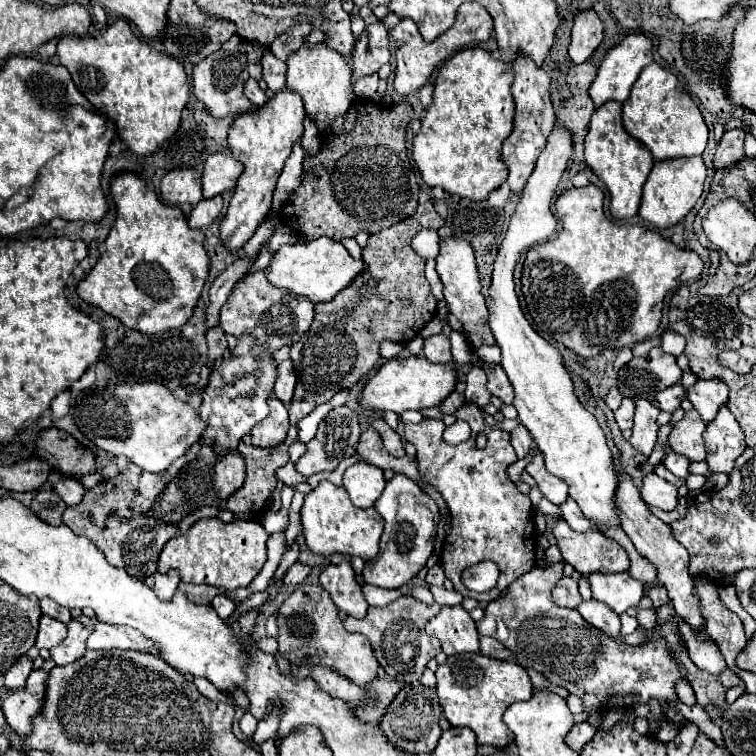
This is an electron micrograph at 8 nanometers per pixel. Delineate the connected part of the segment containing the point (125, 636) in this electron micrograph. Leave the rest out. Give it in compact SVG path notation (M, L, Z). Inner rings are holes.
M95 623L93 633L87 639L87 649L135 649L143 653L153 653L153 643L141 633L121 625Z

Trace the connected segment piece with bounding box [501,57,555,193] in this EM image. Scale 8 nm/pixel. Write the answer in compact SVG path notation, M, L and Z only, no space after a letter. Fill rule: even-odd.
M515 57L511 61L513 67L513 85L511 85L511 93L515 97L515 129L513 133L505 139L503 143L503 161L509 167L509 187L511 191L521 191L529 179L529 175L535 169L535 161L541 153L541 149L545 147L545 141L549 137L549 133L553 131L555 125L555 113L553 113L553 105L551 105L551 97L549 97L549 75L545 73L545 69L541 65L537 65L535 61L529 61L527 57Z

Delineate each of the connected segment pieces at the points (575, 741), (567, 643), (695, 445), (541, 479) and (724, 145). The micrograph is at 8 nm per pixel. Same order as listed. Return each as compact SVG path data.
M589 721L575 723L575 725L573 725L573 729L567 733L565 743L567 743L571 749L581 751L581 749L583 749L583 745L585 745L587 741L591 741L591 739L593 739L593 735L595 735L595 733L597 733L597 729L595 729Z
M561 561L559 565L551 565L545 569L533 567L529 573L513 581L513 585L509 585L503 597L491 601L485 607L483 619L477 623L479 635L497 637L495 623L497 619L501 619L505 627L509 629L509 637L507 641L503 641L503 645L517 653L519 663L525 667L533 667L549 683L567 689L571 695L577 695L583 701L587 715L593 711L603 713L603 711L617 711L617 709L633 707L633 705L647 705L649 699L657 699L663 711L667 713L669 723L675 727L681 727L685 719L681 717L681 713L669 707L671 701L677 701L677 693L675 693L677 681L685 679L681 673L681 665L677 665L677 657L669 653L669 647L665 645L665 641L661 641L661 637L657 637L657 633L643 645L627 645L623 639L609 637L607 633L601 633L599 629L593 629L593 625L587 625L587 621L577 613L577 609L565 609L565 607L555 605L551 599L551 591L563 577L563 565L565 563Z
M695 409L687 411L681 421L677 421L669 433L669 445L675 453L687 457L689 461L703 461L705 459L705 445L703 445L703 429L705 423L701 421Z
M537 453L533 457L533 461L525 467L527 473L537 481L537 487L539 491L553 503L553 505L561 505L567 501L569 497L569 487L559 479L559 477L553 477L545 465L543 465L543 457L541 453Z
M729 129L723 133L715 157L713 157L713 165L715 169L725 169L735 165L743 155L743 143L745 143L745 131L743 129Z

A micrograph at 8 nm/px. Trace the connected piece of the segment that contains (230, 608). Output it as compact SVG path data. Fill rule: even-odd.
M217 595L217 597L211 601L211 605L213 605L213 609L215 609L217 613L223 615L223 619L229 619L229 617L233 615L233 611L235 611L235 603L233 603L231 599L227 599L225 595Z

